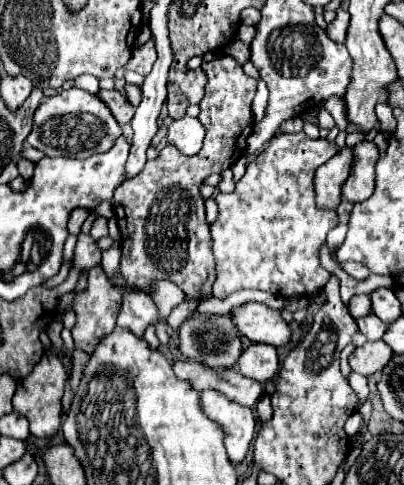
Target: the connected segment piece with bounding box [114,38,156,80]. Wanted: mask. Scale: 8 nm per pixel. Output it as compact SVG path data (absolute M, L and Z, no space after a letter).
M150 38L144 46L140 46L138 52L134 52L134 56L130 58L130 62L128 62L124 68L117 70L114 79L124 78L124 70L126 70L126 68L136 70L136 72L140 72L142 76L148 76L148 74L150 74L150 68L154 66L154 60L156 60L156 48L154 48L154 38Z

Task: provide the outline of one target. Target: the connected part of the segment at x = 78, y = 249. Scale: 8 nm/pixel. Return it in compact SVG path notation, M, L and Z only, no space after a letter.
M78 234L78 242L76 242L73 266L69 272L68 280L60 286L60 296L68 294L74 290L76 282L78 282L78 276L80 276L80 270L90 270L94 266L101 263L102 252L98 246L96 246L96 240L90 236L90 234Z

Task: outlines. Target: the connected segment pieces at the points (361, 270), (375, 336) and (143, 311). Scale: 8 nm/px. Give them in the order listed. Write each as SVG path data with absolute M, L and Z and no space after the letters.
M338 262L338 266L344 270L344 272L348 272L352 278L356 278L356 280L364 280L370 272L364 268L364 266L360 266L360 264L350 264L350 262L346 262L346 264L342 264L342 262Z
M374 314L358 318L356 324L358 324L358 330L366 336L366 340L372 340L372 342L380 340L386 332L386 324L382 320L378 320L378 316L374 316Z
M144 292L126 294L122 310L118 314L118 326L128 328L134 336L142 338L144 330L150 324L156 324L158 310L154 308L154 302Z

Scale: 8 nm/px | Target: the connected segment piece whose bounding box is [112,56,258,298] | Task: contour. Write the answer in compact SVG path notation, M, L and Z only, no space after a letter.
M218 56L218 58L214 58L212 62L204 62L202 68L204 68L206 74L208 74L206 94L204 94L204 98L202 98L202 102L200 102L200 116L198 116L198 120L200 120L200 122L204 124L204 128L206 128L206 138L204 138L202 150L200 150L198 154L194 154L194 156L184 156L184 154L178 152L174 146L167 145L158 152L158 156L156 156L152 162L150 162L150 160L146 162L146 166L142 168L142 172L138 172L138 176L130 178L128 182L124 182L124 184L114 192L114 202L112 202L116 220L118 220L118 228L120 228L120 234L122 234L122 240L120 240L120 246L122 246L120 276L124 278L124 282L126 282L128 286L146 288L154 278L168 278L168 280L172 280L174 284L178 284L178 286L186 292L186 298L210 298L210 296L212 296L212 284L214 284L214 280L216 280L216 272L214 272L214 256L212 256L212 248L210 248L210 224L206 222L206 208L204 208L204 202L206 202L206 200L202 198L200 188L202 188L204 180L206 180L210 174L214 174L214 172L218 172L218 174L224 172L228 166L232 166L232 164L246 152L246 138L250 136L252 124L254 124L254 116L252 116L250 104L252 104L252 98L254 98L254 94L256 94L256 84L258 84L254 78L250 78L250 76L244 74L242 66L240 66L232 56Z

